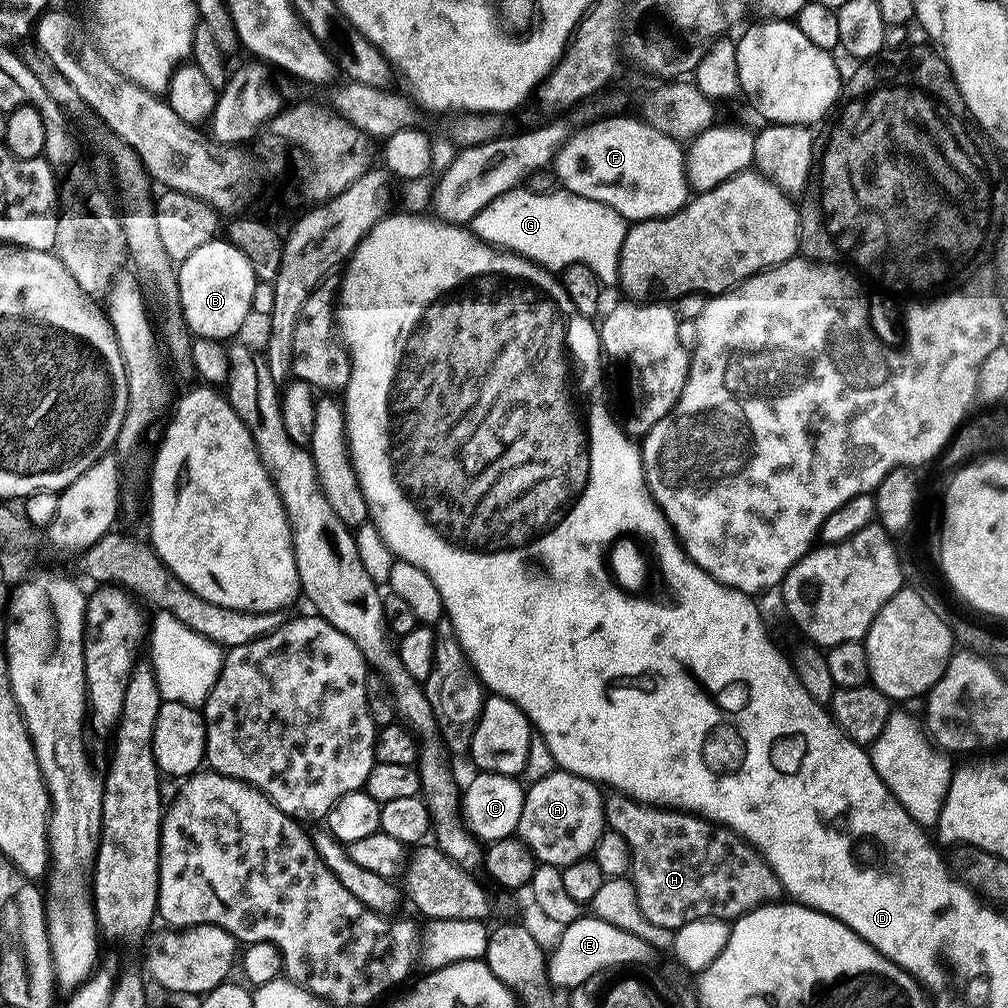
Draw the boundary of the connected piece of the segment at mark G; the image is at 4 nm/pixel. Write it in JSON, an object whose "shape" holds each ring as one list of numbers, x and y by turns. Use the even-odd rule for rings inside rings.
{"shape":[[567,190,547,194,520,191,502,193,472,219,470,228,476,240,522,256,544,270,563,270,570,264,584,264,601,285,617,283,626,231,623,216,608,204,576,196]]}

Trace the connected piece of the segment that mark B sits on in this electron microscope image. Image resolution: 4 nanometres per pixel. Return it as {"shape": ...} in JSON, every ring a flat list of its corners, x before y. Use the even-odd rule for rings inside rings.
{"shape":[[227,238,207,240,185,260,179,261,176,281,189,333,215,342,224,342,227,336,237,335,243,319,252,311,252,299,258,283,246,254,242,254,242,250,238,250]]}

